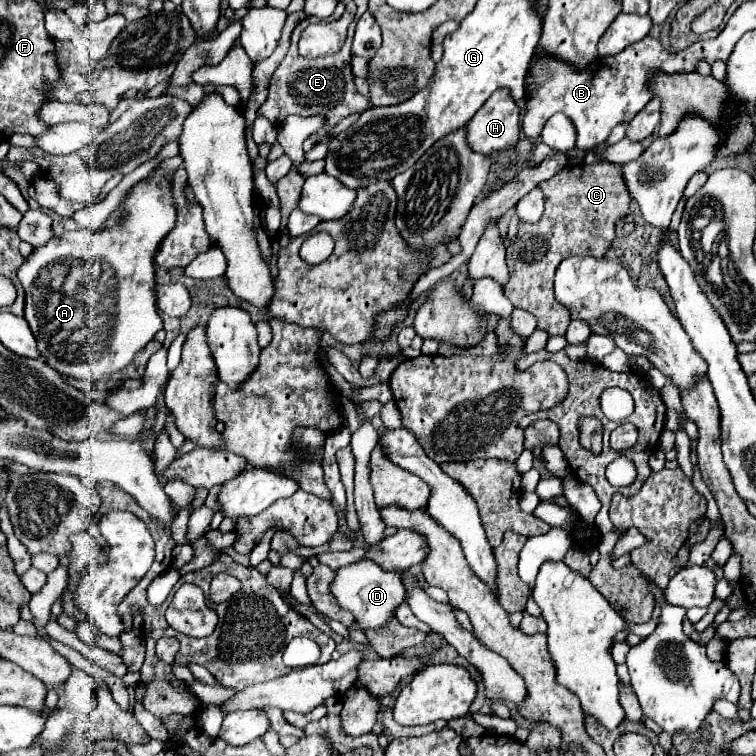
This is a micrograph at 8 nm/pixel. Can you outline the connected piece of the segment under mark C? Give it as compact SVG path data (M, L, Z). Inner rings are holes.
M596 159L590 165L578 165L568 167L574 169L574 173L556 173L552 179L542 181L538 187L544 193L546 209L544 217L538 223L520 223L518 225L518 239L514 243L516 247L516 265L508 265L510 269L510 281L504 285L504 295L512 301L514 307L530 311L538 319L538 329L546 331L548 335L564 335L570 323L568 309L560 305L554 297L554 273L562 259L568 257L568 249L572 249L572 255L594 255L604 257L614 241L614 223L628 215L630 203L634 201L628 193L628 187L624 187L624 175L620 163L610 163L606 159Z

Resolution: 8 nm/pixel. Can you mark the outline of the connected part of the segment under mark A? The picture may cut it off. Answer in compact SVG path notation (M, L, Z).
M170 157L164 159L156 165L156 169L152 169L152 173L138 181L122 199L120 207L122 207L122 215L118 219L118 223L114 227L102 227L98 231L90 231L90 229L78 229L78 231L66 231L62 237L54 237L50 239L46 245L38 247L32 251L32 255L22 263L22 267L18 269L18 279L26 291L26 305L24 305L24 317L38 341L38 349L40 349L40 357L52 365L52 369L56 369L60 375L64 377L74 377L74 379L86 379L86 381L98 381L104 379L108 375L118 373L120 369L124 369L128 363L132 363L132 359L136 357L138 351L142 351L146 347L148 341L152 341L152 337L162 329L162 317L156 311L156 273L154 273L154 263L156 263L156 253L160 249L160 241L164 241L164 237L168 235L168 231L172 231L172 225L176 225L176 205L172 201L172 189L168 189L168 177L160 177L160 173L172 173L180 167L182 159L180 157Z

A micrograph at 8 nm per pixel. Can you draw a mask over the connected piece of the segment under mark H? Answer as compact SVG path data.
M506 89L492 93L480 107L480 113L468 121L468 143L478 153L508 151L516 145L520 133L520 107Z

